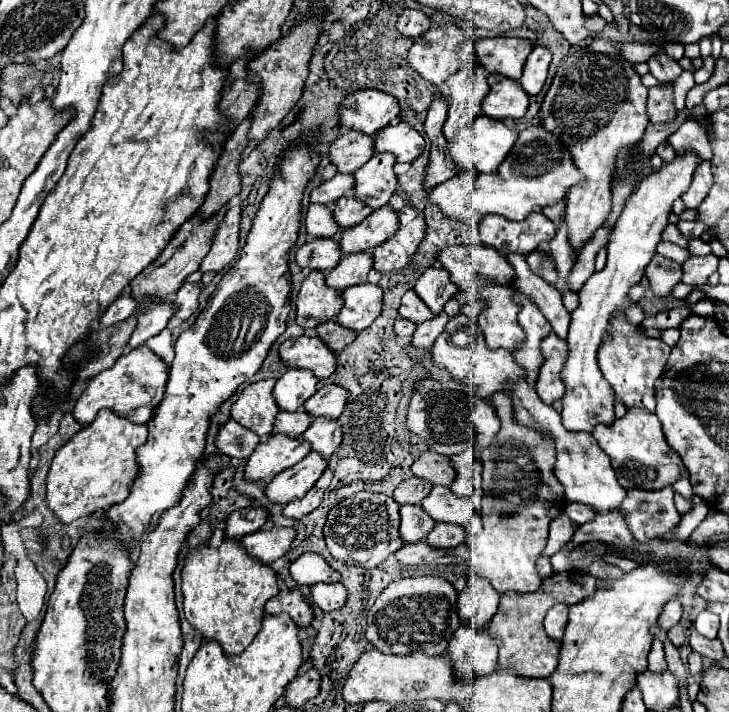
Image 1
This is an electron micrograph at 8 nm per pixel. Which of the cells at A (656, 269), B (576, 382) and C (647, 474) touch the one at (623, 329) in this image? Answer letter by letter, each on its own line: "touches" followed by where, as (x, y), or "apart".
A: apart
B: touches (600, 368)
C: touches (642, 408)

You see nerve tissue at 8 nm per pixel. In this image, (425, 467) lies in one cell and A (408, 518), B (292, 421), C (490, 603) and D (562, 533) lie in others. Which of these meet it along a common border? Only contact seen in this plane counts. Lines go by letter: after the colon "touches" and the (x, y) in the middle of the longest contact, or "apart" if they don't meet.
A: apart
B: apart
C: apart
D: apart

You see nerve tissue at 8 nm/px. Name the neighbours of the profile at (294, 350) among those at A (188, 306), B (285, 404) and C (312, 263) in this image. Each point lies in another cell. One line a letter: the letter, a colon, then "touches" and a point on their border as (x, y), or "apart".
A: apart
B: touches (308, 371)
C: apart

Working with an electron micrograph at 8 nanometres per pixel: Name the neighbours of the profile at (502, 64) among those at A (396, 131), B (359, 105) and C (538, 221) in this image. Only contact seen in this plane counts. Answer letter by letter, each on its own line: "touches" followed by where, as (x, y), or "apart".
A: apart
B: apart
C: apart

